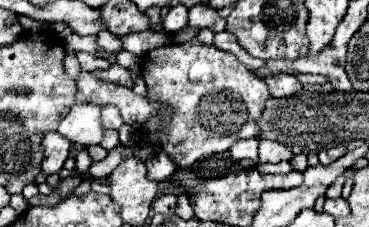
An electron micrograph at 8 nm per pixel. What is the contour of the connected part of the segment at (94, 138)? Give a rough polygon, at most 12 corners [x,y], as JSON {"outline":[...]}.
{"outline":[[75,102],[57,132],[75,146],[99,144],[99,104]]}

